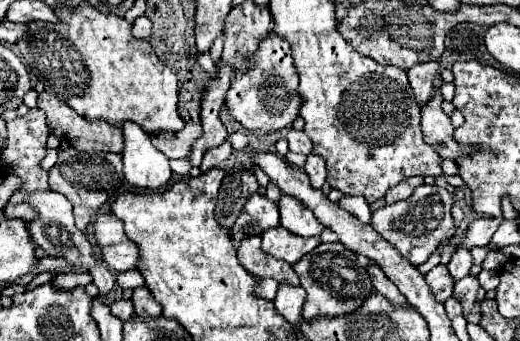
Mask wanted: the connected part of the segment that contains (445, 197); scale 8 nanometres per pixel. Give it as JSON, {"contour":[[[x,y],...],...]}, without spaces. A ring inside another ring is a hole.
{"contour":[[[418,186],[414,190],[414,194],[406,200],[406,202],[400,202],[406,206],[406,220],[404,222],[398,222],[398,202],[392,204],[392,206],[384,206],[376,212],[372,212],[372,218],[370,218],[370,226],[384,238],[388,240],[408,262],[412,262],[414,266],[422,264],[428,260],[430,254],[436,252],[436,248],[444,242],[444,240],[450,240],[456,232],[456,224],[452,220],[452,214],[450,214],[450,208],[452,208],[452,194],[446,190],[446,188],[440,188],[440,186]]]}

